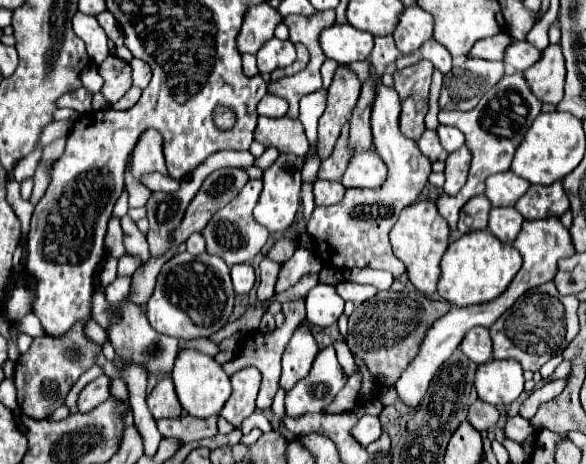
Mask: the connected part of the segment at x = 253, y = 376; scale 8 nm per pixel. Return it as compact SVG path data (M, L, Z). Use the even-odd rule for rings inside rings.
M242 368L230 376L232 394L222 408L222 416L236 428L246 420L256 408L256 396L260 388L260 372L256 368Z

